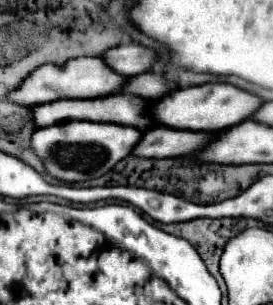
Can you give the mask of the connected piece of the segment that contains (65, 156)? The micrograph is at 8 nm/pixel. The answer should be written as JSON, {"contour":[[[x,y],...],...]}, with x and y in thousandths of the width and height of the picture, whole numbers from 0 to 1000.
{"contour":[[[245,397],[231,410],[187,410],[187,416],[136,423],[114,443],[114,489],[150,521],[165,561],[187,580],[245,593],[245,600],[289,600],[289,593],[355,587],[355,580],[399,567],[451,515],[465,515],[480,502],[480,475],[495,475],[495,462],[509,462],[509,449],[516,449],[516,430],[495,416],[473,416],[473,410],[341,403],[341,397]]]}

